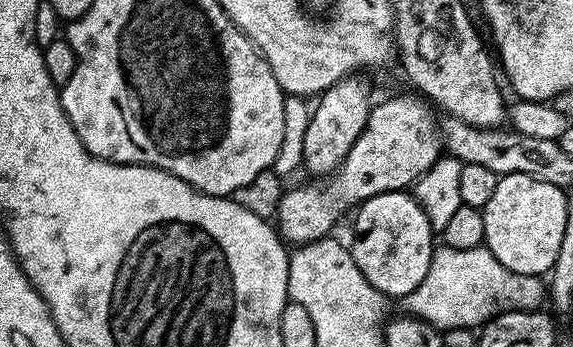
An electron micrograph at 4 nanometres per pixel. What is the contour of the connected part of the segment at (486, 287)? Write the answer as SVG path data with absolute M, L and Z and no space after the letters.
M441 245L431 257L427 277L409 295L404 296L404 310L430 323L432 327L480 328L502 311L532 311L547 299L547 287L538 276L520 275L495 261L488 247L451 249Z

